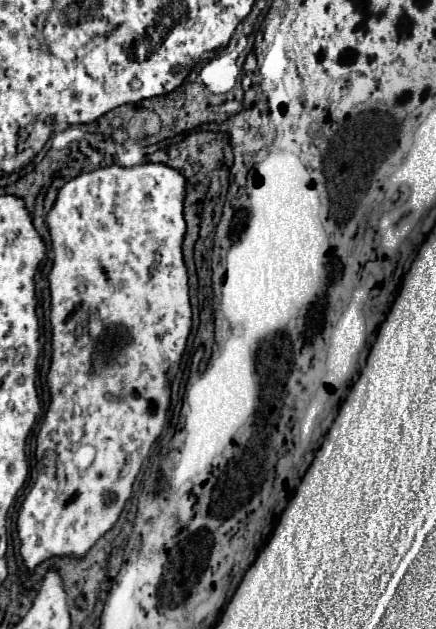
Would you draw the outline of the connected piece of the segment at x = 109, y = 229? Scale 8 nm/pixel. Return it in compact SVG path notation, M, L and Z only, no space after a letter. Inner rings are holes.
M144 163L144 165L136 165L136 167L110 165L110 167L102 167L102 169L96 169L96 171L78 175L76 179L68 181L68 183L60 189L58 199L56 199L52 211L50 211L48 217L46 217L46 223L48 223L48 229L50 229L50 237L52 237L52 249L54 249L54 265L52 265L52 271L50 271L50 295L52 295L52 311L50 311L50 323L52 323L52 365L50 365L50 371L48 371L48 385L50 385L50 391L52 391L52 403L50 403L50 407L48 407L48 411L46 411L46 417L44 417L44 423L42 423L42 427L40 427L40 433L38 433L38 447L36 447L36 459L38 459L38 463L46 463L46 465L42 467L42 471L40 471L40 475L38 475L34 487L32 487L30 493L26 495L26 499L24 499L22 507L20 507L20 513L18 513L18 535L20 535L20 541L22 541L22 545L20 545L20 553L22 553L24 565L26 565L28 569L34 569L38 563L42 563L44 559L54 557L54 555L74 555L74 557L82 557L82 555L84 555L84 553L98 541L98 537L102 537L102 535L116 523L116 519L120 517L120 513L122 513L122 509L124 509L126 499L128 499L130 493L132 493L132 483L134 483L134 479L136 479L136 475L138 475L138 471L140 471L140 467L142 467L142 461L148 457L150 447L154 445L154 441L158 439L158 435L162 433L167 425L166 414L170 407L170 381L174 379L174 375L176 375L176 371L178 371L178 365L180 365L180 359L182 359L182 353L184 353L184 349L186 349L186 341L188 341L188 335L190 335L192 329L192 310L189 297L188 275L186 275L186 267L184 267L184 261L182 261L182 239L184 239L184 233L186 233L186 223L184 223L184 217L182 217L184 185L186 185L184 177L182 177L176 169L172 169L172 167L168 167L168 165L156 165L156 163ZM116 323L120 323L121 326L117 328L113 340L113 355L122 356L112 355L112 358L107 363L106 367L104 367L102 371L96 372L93 370L92 361L90 361L90 359L92 359L92 351L94 351L94 337L98 337L98 335L106 329L106 325L116 325ZM82 447L92 447L92 449L94 449L94 457L92 457L90 463L82 463L82 461L78 461L78 457L80 457L78 453L80 453ZM108 493L114 495L112 501L108 501Z

